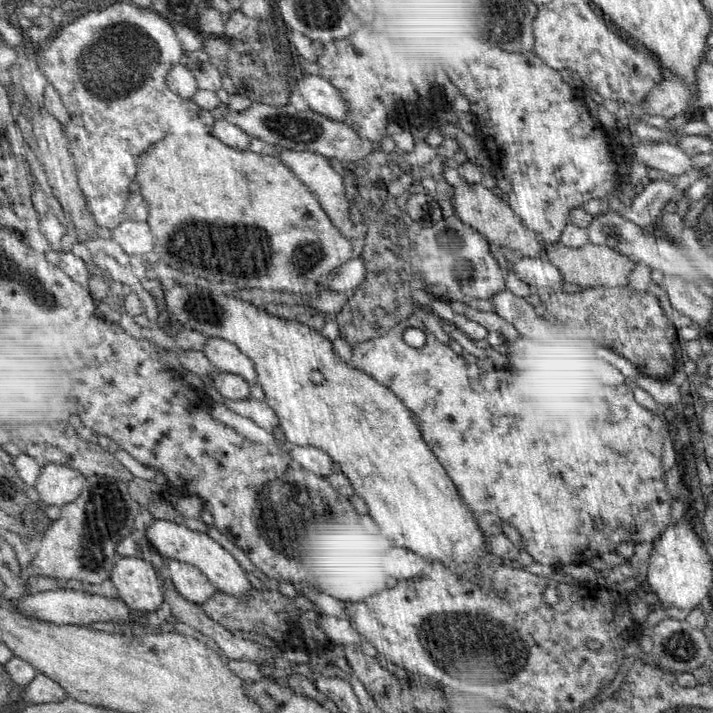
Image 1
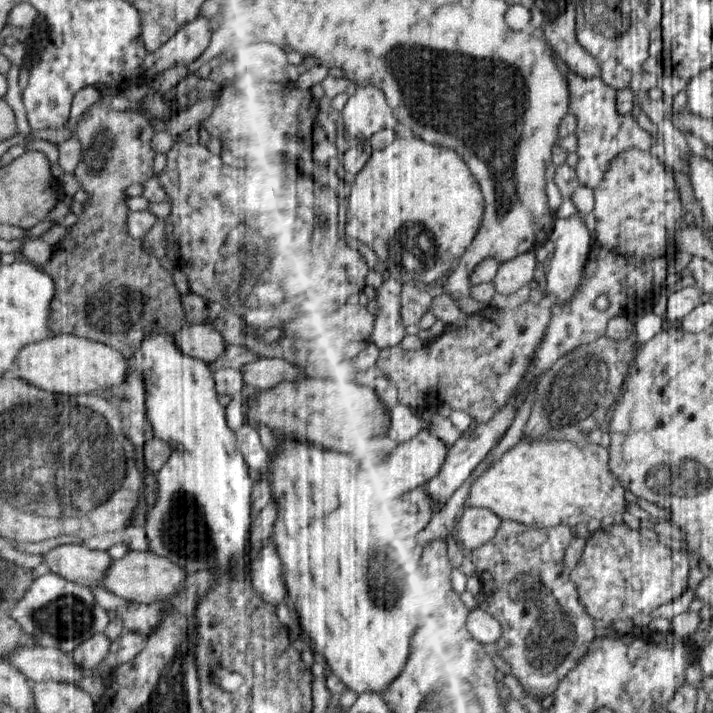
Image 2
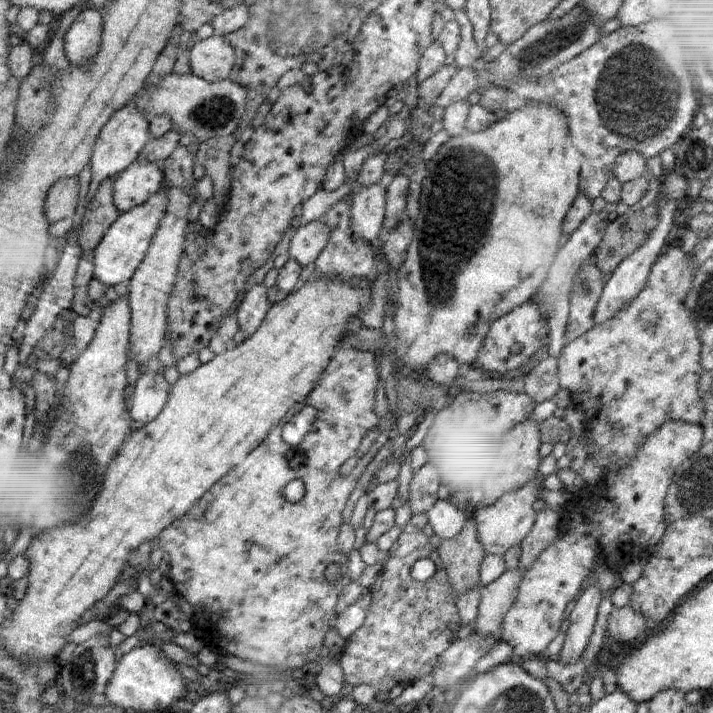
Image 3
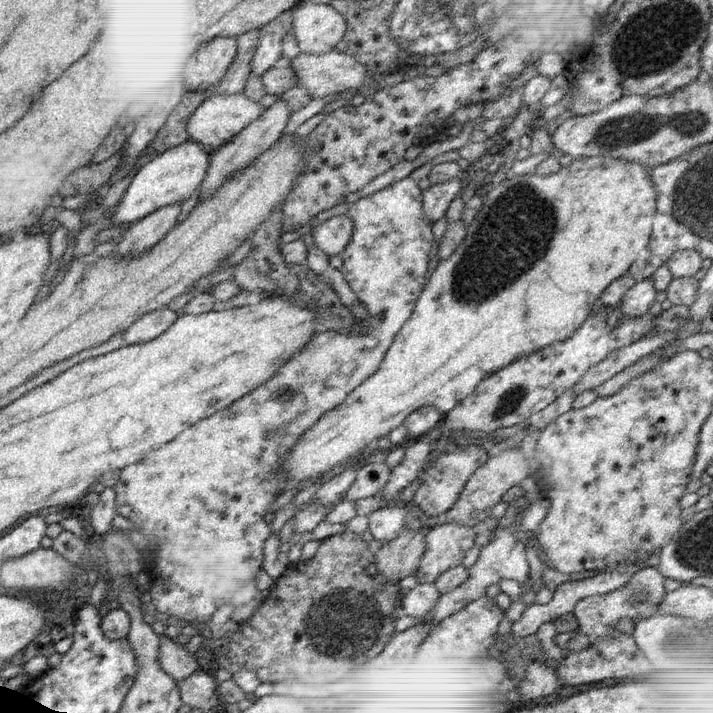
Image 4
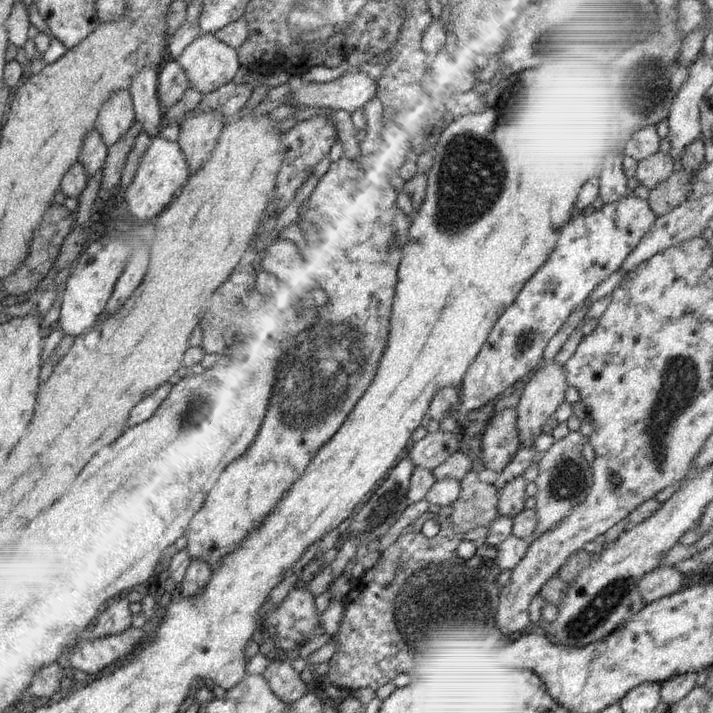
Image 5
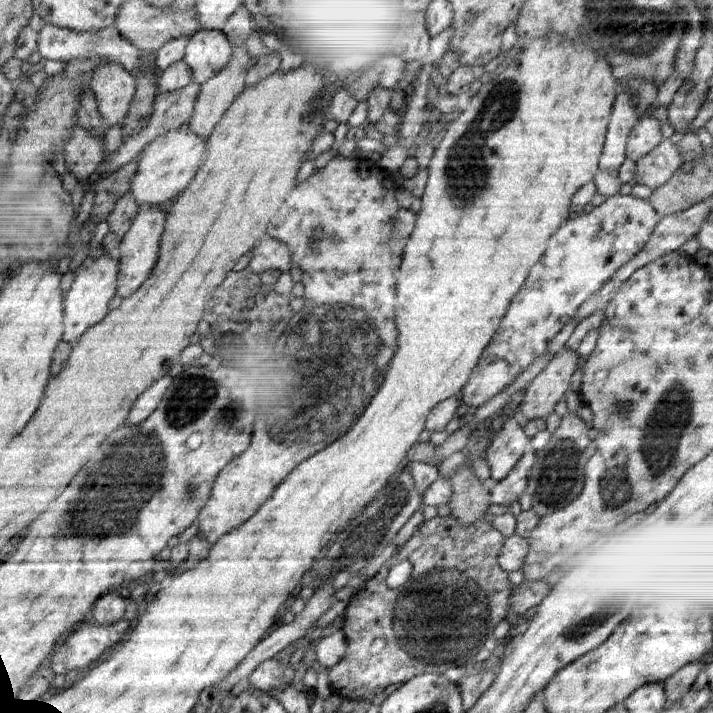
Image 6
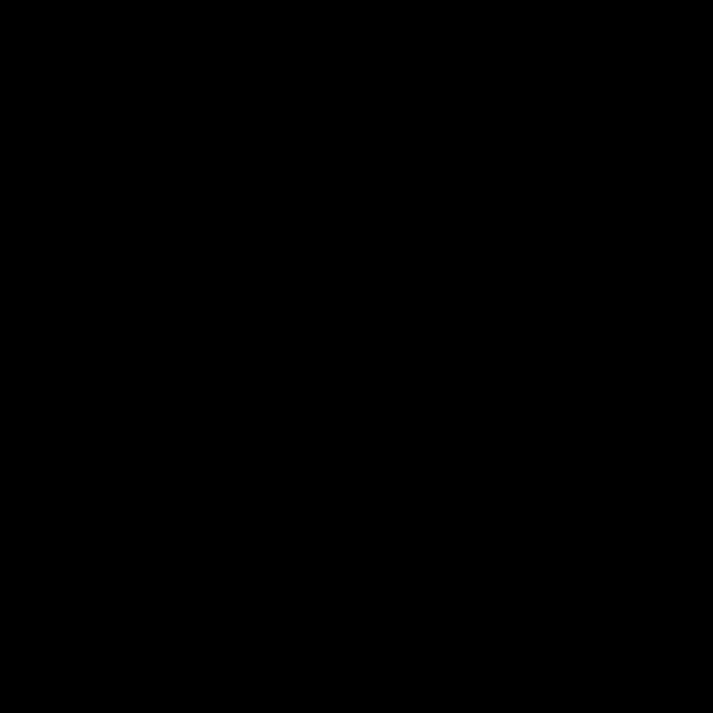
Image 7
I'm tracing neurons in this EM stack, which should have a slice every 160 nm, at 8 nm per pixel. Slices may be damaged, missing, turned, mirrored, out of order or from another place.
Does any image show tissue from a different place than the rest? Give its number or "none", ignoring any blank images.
2

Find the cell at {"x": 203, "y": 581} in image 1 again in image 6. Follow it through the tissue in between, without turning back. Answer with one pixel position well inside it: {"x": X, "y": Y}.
{"x": 169, "y": 164}

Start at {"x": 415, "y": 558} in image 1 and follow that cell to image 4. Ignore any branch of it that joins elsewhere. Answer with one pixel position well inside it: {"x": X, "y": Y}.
{"x": 147, "y": 329}

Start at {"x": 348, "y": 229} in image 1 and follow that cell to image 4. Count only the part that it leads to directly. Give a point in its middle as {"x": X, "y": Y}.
{"x": 638, "y": 302}

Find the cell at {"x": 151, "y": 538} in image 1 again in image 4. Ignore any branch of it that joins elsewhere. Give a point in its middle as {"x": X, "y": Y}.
{"x": 172, "y": 178}

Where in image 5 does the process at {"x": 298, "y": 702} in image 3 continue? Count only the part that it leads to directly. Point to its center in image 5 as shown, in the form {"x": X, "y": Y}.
{"x": 288, "y": 686}

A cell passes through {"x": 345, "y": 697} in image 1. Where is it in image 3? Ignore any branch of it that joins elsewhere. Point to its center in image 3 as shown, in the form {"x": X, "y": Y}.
{"x": 58, "y": 295}

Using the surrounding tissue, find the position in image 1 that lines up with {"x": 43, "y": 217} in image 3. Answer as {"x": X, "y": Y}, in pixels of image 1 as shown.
{"x": 201, "y": 663}

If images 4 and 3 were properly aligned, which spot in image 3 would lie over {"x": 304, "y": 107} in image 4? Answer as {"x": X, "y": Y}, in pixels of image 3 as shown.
{"x": 224, "y": 139}

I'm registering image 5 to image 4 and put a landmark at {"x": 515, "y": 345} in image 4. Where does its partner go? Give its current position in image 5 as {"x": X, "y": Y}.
{"x": 506, "y": 287}

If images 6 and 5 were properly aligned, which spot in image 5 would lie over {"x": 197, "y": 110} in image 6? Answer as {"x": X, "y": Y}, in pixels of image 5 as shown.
{"x": 193, "y": 116}

